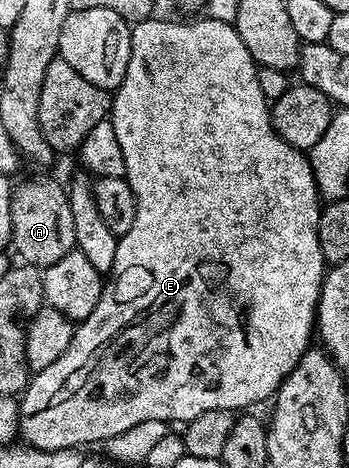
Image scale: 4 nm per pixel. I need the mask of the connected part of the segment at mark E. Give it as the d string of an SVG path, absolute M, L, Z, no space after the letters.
M152 17L131 27L131 56L129 57L129 65L125 69L123 84L115 88L113 92L109 112L111 124L117 133L117 141L121 144L121 153L125 153L125 169L127 170L125 178L127 184L131 186L133 197L137 201L137 213L132 218L129 233L119 236L117 257L113 261L113 269L109 272L110 278L103 284L101 301L97 301L97 309L93 309L93 313L89 313L89 317L85 317L76 326L69 349L65 349L65 353L61 353L61 357L57 357L57 361L53 361L53 365L49 365L49 369L41 369L30 376L27 390L23 392L18 400L18 434L21 436L21 439L23 435L24 440L22 439L22 442L26 446L34 447L37 451L57 451L66 447L82 448L84 446L83 443L99 443L99 445L103 445L106 444L108 439L117 437L117 433L125 433L125 429L133 429L133 425L141 425L141 421L161 421L168 425L174 425L174 423L186 425L193 417L197 417L209 409L225 409L226 411L238 412L240 409L254 408L251 407L254 403L259 403L262 399L270 400L274 396L275 392L283 384L283 378L295 368L297 361L312 346L311 335L313 339L313 332L317 327L319 290L323 288L325 264L323 254L321 253L321 241L317 241L317 225L319 224L321 200L319 198L319 190L315 184L315 178L313 177L310 158L304 152L297 150L293 145L286 143L273 129L269 100L265 97L265 93L261 93L259 67L253 56L249 53L249 49L245 49L245 41L241 41L234 22L225 19L202 17L203 19L191 19L188 23L174 23L171 19L159 18Z

